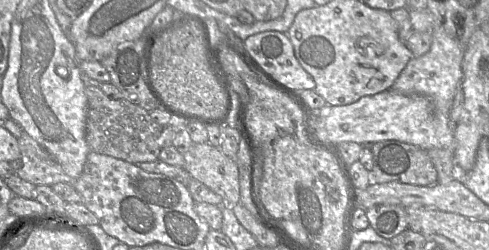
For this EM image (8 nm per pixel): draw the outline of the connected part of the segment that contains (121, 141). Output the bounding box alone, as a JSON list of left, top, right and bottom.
[86,85,163,164]

